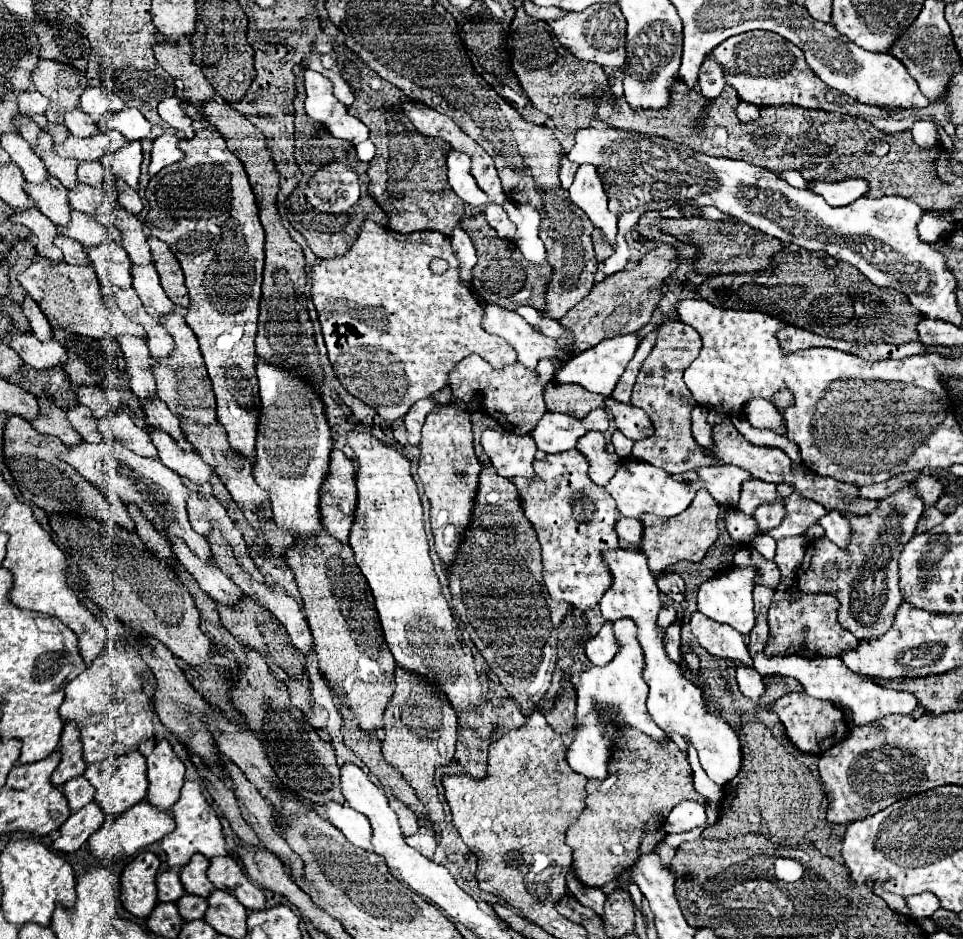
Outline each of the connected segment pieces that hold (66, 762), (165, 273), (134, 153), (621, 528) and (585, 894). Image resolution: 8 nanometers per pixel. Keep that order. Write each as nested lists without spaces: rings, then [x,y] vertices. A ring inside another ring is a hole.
[[[66,722],[64,730],[62,730],[62,738],[60,738],[62,760],[52,774],[52,782],[56,786],[62,786],[70,778],[76,778],[76,776],[84,774],[84,770],[88,766],[84,756],[82,756],[82,742],[78,742],[78,740],[80,740],[80,732],[78,732],[76,724]]]
[[[154,236],[148,238],[148,244],[150,244],[152,256],[154,256],[154,266],[158,270],[164,292],[176,306],[188,306],[190,298],[188,298],[188,290],[184,286],[184,274],[182,274],[180,262],[170,252],[170,246]]]
[[[130,142],[126,148],[120,148],[118,152],[108,154],[108,160],[104,160],[106,166],[112,166],[112,170],[134,190],[138,190],[140,182],[140,164],[142,164],[144,152],[140,142]]]
[[[620,518],[616,524],[616,532],[618,532],[620,540],[624,540],[628,544],[640,544],[644,528],[638,518]]]
[[[570,870],[568,872],[568,890],[578,898],[578,902],[582,906],[588,906],[592,908],[596,914],[602,914],[604,912],[604,902],[606,902],[606,894],[600,890],[600,888],[586,888],[584,884],[580,884],[574,876],[574,872]]]

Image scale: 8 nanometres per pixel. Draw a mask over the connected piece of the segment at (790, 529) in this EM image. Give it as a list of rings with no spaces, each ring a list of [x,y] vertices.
[[[794,492],[788,498],[784,498],[784,508],[786,508],[786,516],[784,516],[780,528],[776,528],[774,532],[768,532],[776,540],[806,534],[806,530],[810,526],[818,524],[820,522],[818,518],[822,518],[826,514],[826,510],[818,502],[802,498]]]

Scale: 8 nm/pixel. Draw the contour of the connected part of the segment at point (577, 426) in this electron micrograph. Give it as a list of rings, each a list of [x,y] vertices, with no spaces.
[[[596,410],[590,412],[584,420],[574,420],[568,414],[547,412],[530,432],[530,436],[536,440],[536,446],[548,454],[564,452],[576,444],[576,440],[586,434],[588,430],[598,430],[606,432],[608,430],[608,420],[606,412]]]

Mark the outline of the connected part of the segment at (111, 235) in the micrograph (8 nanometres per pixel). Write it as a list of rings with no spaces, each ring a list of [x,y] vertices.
[[[72,212],[72,222],[70,222],[70,228],[60,228],[60,232],[64,236],[70,236],[74,240],[78,240],[84,248],[92,248],[92,246],[98,246],[106,240],[112,240],[114,244],[120,244],[122,236],[120,236],[120,230],[116,228],[106,228],[102,226],[94,216],[88,216],[88,214],[82,214],[82,212]]]

